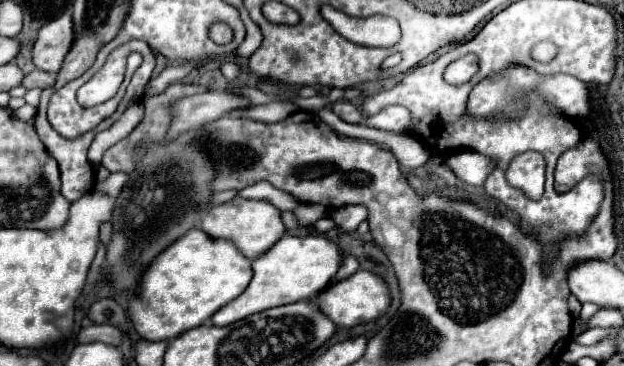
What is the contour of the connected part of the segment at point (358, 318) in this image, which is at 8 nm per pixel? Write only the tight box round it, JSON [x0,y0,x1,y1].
[309,269,391,327]

